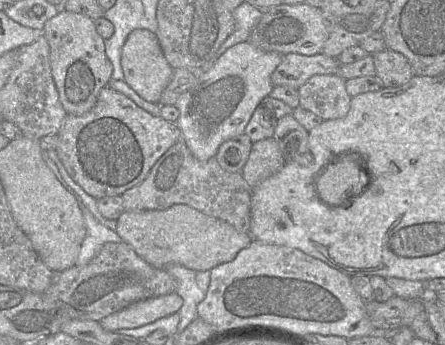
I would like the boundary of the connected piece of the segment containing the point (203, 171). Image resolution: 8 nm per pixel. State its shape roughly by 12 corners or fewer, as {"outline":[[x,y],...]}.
{"outline":[[181,137],[122,194],[124,211],[187,205],[249,233],[252,188]]}

